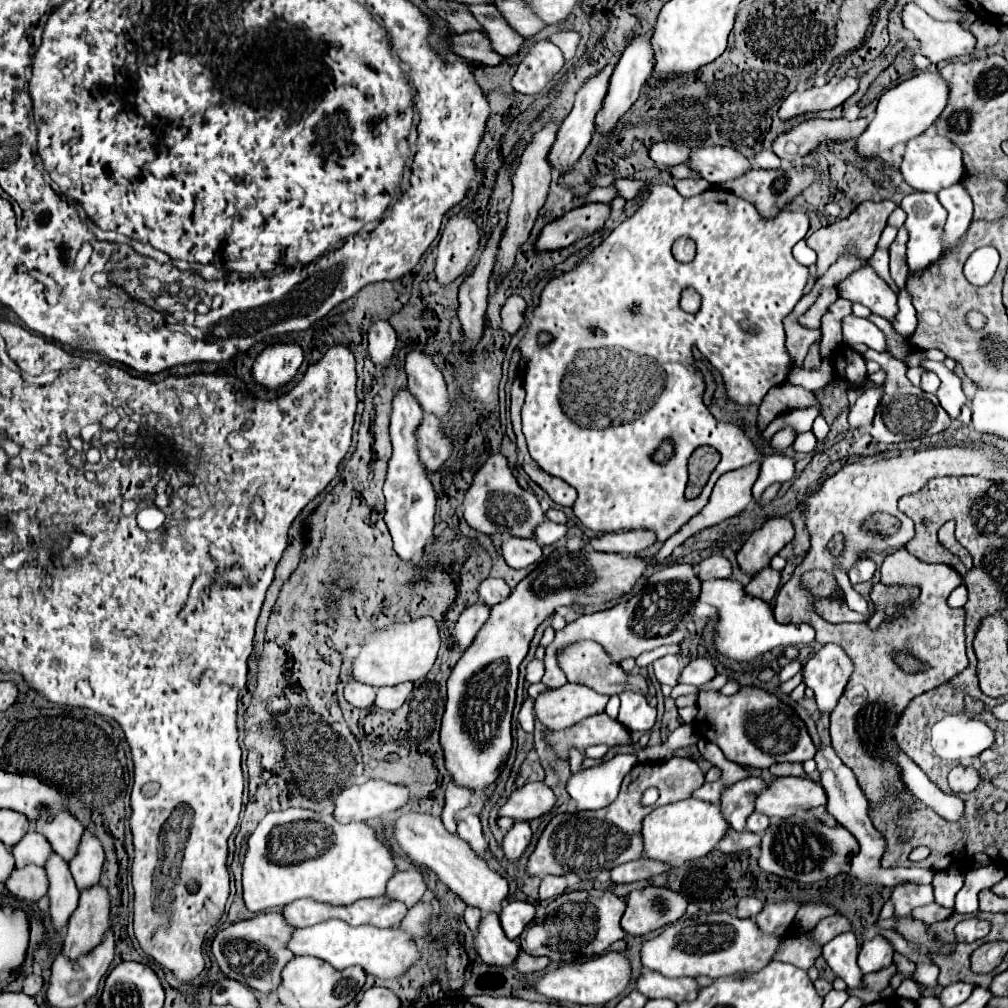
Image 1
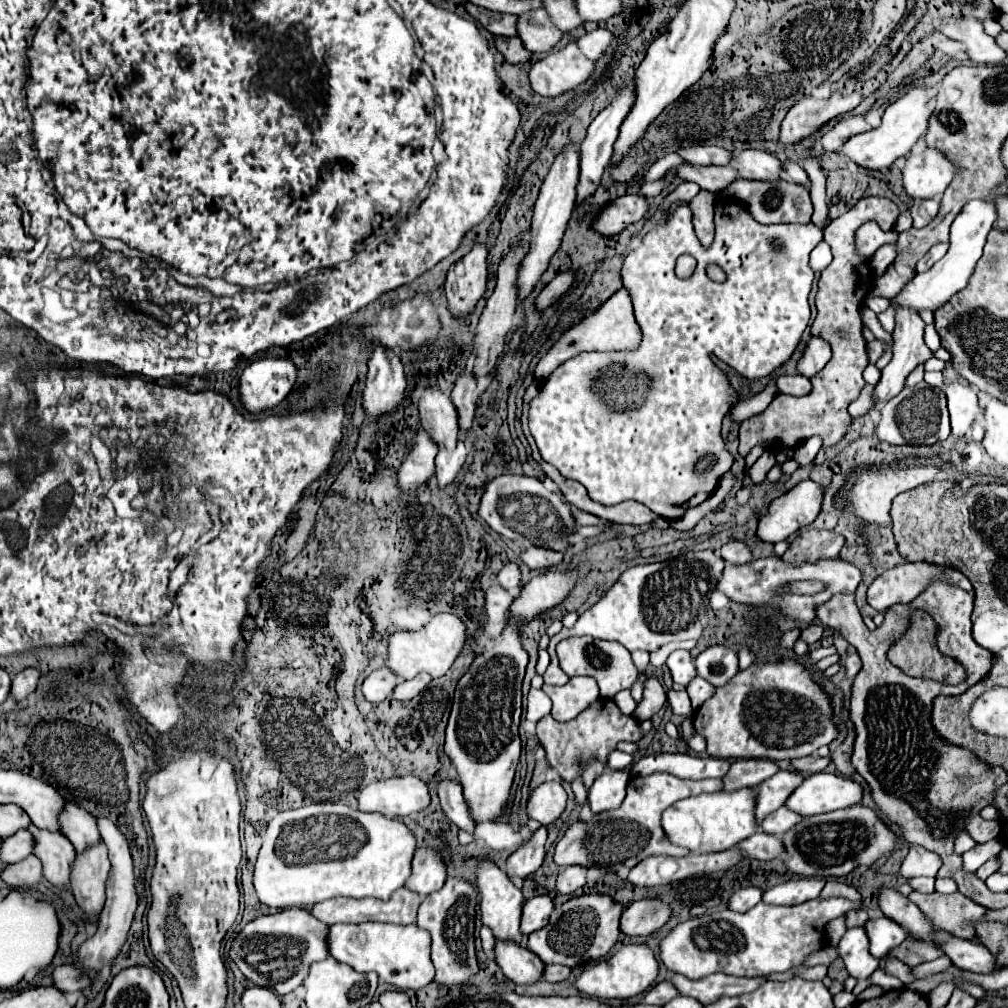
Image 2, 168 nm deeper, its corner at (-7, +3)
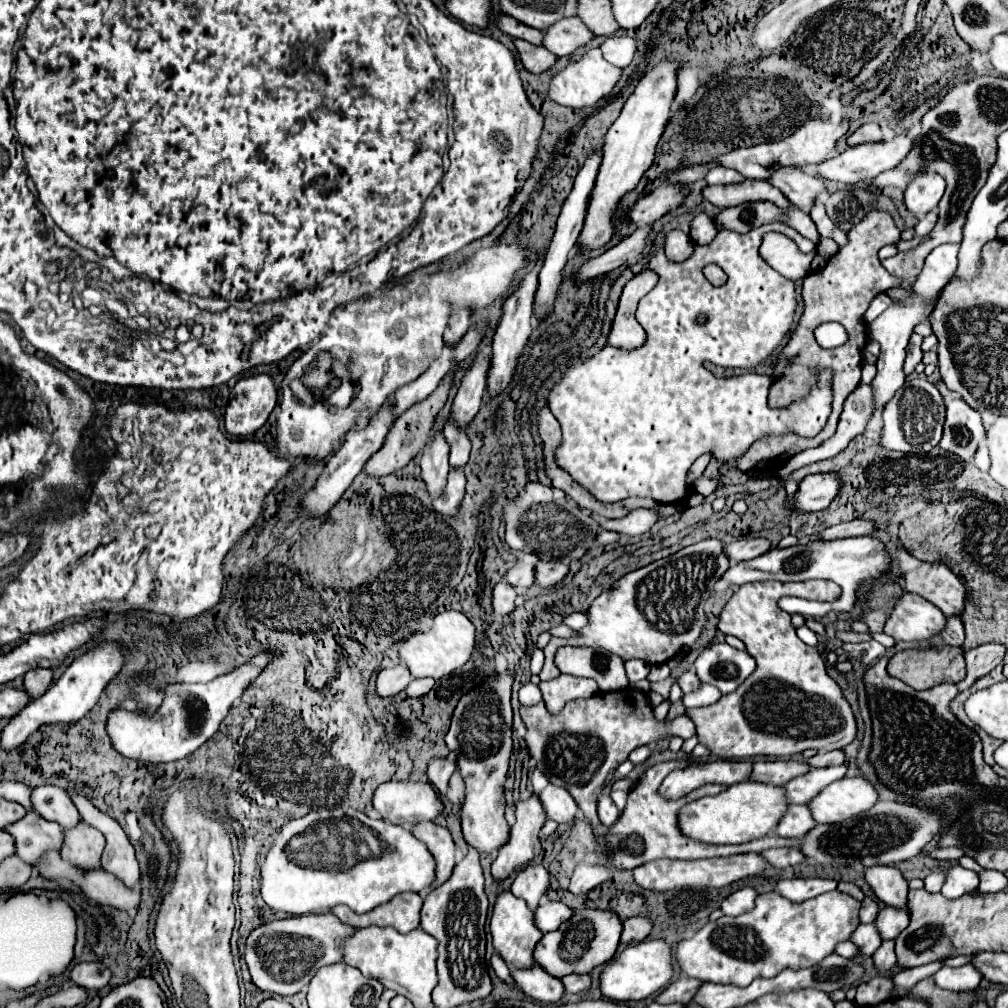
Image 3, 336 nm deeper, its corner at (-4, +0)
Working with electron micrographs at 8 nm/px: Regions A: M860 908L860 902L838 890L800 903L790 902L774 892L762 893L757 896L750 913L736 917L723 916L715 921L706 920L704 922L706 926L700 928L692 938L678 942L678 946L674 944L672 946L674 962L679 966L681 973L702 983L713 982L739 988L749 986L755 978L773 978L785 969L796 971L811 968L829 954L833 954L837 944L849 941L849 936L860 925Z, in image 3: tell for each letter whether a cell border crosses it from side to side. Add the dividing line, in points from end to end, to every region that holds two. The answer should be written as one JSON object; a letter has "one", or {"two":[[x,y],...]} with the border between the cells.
{"A":"one"}

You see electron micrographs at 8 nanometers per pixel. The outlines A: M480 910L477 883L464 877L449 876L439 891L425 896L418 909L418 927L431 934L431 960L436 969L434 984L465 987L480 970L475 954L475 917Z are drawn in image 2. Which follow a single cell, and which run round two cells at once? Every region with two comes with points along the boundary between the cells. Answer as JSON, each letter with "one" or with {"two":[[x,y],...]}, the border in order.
{"A":"one"}

